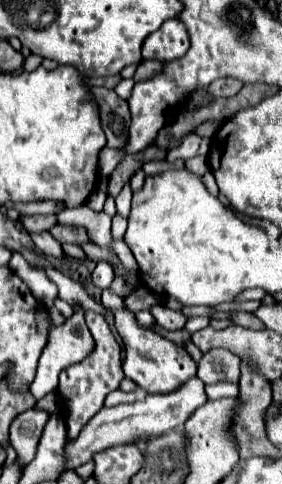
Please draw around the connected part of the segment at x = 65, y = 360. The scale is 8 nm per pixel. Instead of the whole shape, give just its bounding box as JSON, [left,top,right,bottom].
[31,310,93,400]

